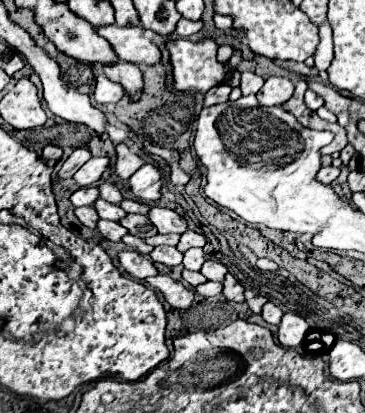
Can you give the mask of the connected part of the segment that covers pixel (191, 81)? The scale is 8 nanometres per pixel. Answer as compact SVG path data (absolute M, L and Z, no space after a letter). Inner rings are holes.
M177 38L167 42L173 64L173 88L179 92L209 88L225 82L225 66L217 62L217 44L211 38L191 42L187 38Z

